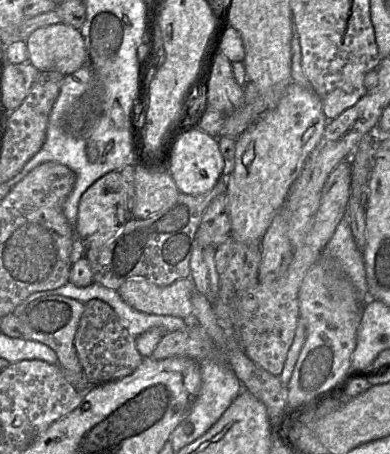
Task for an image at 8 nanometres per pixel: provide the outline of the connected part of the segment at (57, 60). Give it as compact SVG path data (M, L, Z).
M65 23L40 27L26 39L29 62L39 72L57 71L64 76L70 75L88 65L88 52L79 29Z

